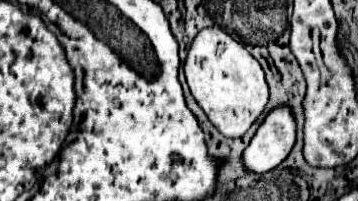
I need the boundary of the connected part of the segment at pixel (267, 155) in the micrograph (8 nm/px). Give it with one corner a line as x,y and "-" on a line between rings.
274,108
262,122
250,141
250,146
242,152
242,164
246,172
264,174
274,170
292,150
296,142
296,124
290,108

